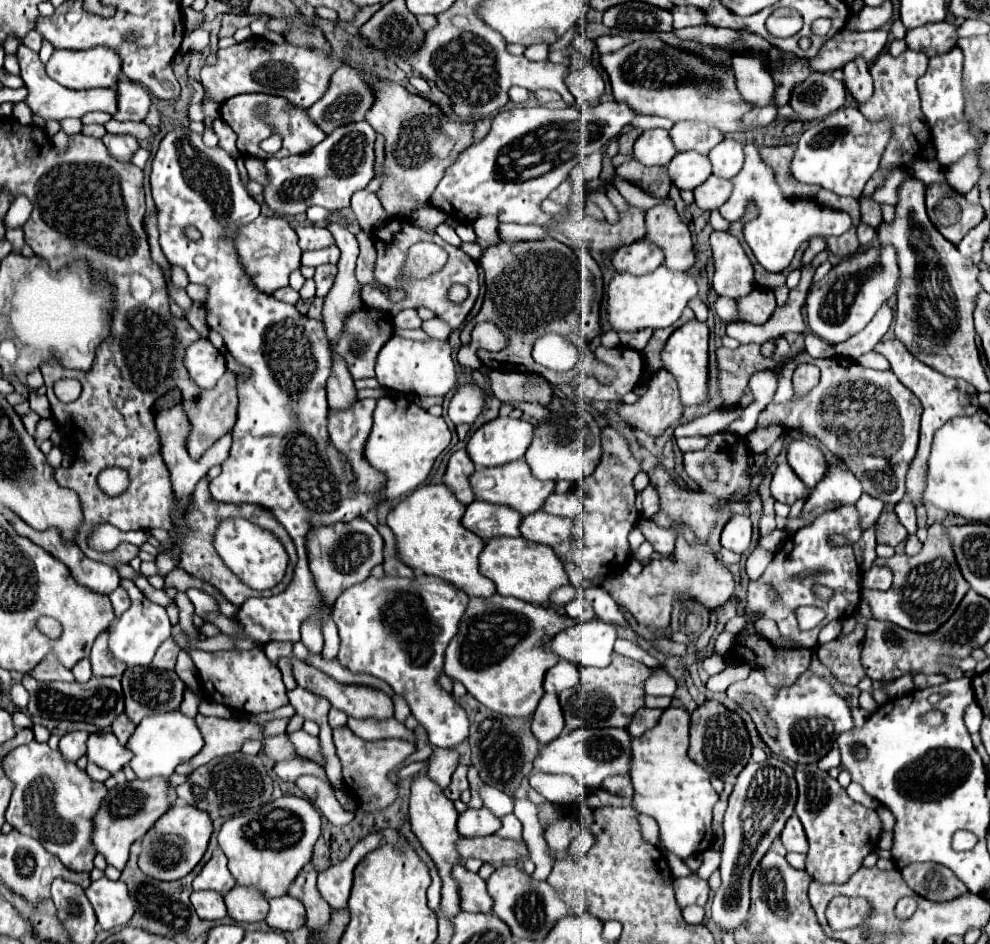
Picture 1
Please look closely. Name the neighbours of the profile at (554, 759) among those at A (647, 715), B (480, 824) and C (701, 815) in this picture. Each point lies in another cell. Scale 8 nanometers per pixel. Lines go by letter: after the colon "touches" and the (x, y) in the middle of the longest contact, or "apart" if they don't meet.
A: touches (628, 733)
B: apart
C: touches (631, 755)

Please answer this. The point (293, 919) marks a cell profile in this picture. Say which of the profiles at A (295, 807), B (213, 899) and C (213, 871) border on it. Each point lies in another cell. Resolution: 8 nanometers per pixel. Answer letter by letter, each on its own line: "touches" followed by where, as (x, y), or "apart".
A: touches (277, 896)
B: apart
C: apart

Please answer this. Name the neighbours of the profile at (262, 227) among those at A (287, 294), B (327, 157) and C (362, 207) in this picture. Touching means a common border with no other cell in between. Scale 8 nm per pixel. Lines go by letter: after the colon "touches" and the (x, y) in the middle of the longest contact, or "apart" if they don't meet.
A: touches (279, 288)
B: touches (283, 216)
C: apart

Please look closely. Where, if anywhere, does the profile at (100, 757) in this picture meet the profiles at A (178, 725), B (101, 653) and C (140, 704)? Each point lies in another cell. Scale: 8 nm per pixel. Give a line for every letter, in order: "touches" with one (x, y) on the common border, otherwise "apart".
A: touches (130, 752)
B: apart
C: apart

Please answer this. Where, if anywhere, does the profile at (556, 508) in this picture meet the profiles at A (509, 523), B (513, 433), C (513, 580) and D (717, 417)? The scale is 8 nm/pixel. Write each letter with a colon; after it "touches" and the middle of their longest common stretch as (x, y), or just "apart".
A: apart
B: apart
C: apart
D: apart

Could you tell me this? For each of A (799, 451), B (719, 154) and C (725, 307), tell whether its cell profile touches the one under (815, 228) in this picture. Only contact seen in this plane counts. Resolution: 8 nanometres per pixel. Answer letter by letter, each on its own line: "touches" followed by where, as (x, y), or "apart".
A: apart
B: touches (742, 163)
C: apart

